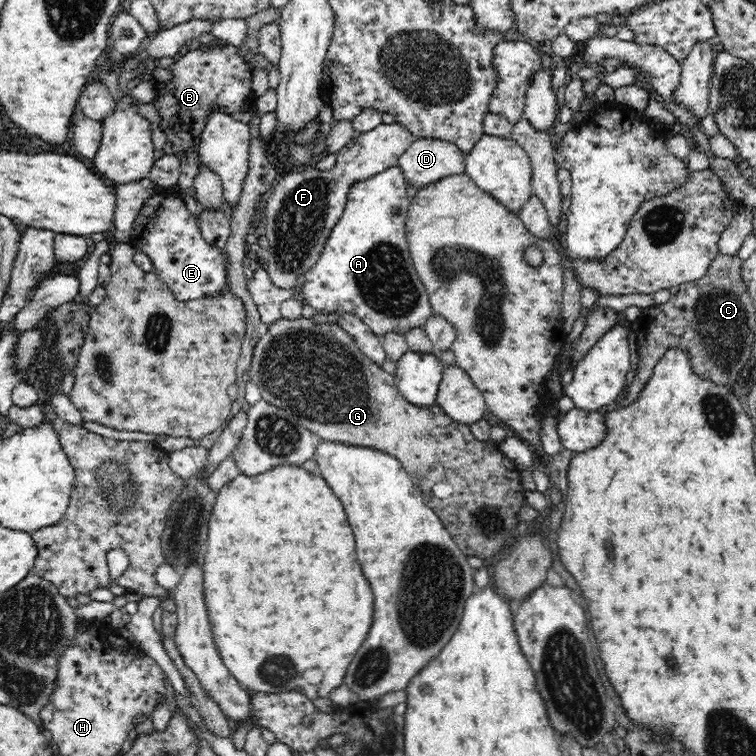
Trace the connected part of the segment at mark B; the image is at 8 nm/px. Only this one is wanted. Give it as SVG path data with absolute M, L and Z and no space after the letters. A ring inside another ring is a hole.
M216 40L217 49L212 52L209 47L212 43L202 46L195 45L178 63L172 64L174 79L157 85L158 96L152 103L160 106L163 115L163 124L158 127L167 134L168 141L173 144L174 154L184 159L183 155L191 156L188 162L182 162L182 174L178 180L179 186L191 191L194 184L194 175L201 162L197 154L197 146L201 133L206 126L206 118L210 108L221 108L227 114L234 114L246 102L245 98L252 93L253 71L239 56L236 46Z

